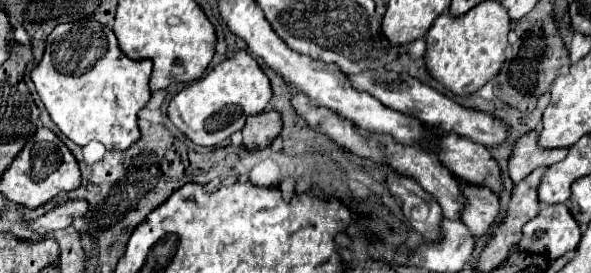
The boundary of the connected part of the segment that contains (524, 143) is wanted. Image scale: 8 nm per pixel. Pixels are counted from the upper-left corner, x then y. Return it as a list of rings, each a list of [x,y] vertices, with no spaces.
[[[526,133],[514,141],[514,149],[508,159],[508,175],[514,183],[520,183],[526,175],[530,175],[538,167],[550,167],[562,157],[566,157],[566,149],[538,149],[538,133]]]

